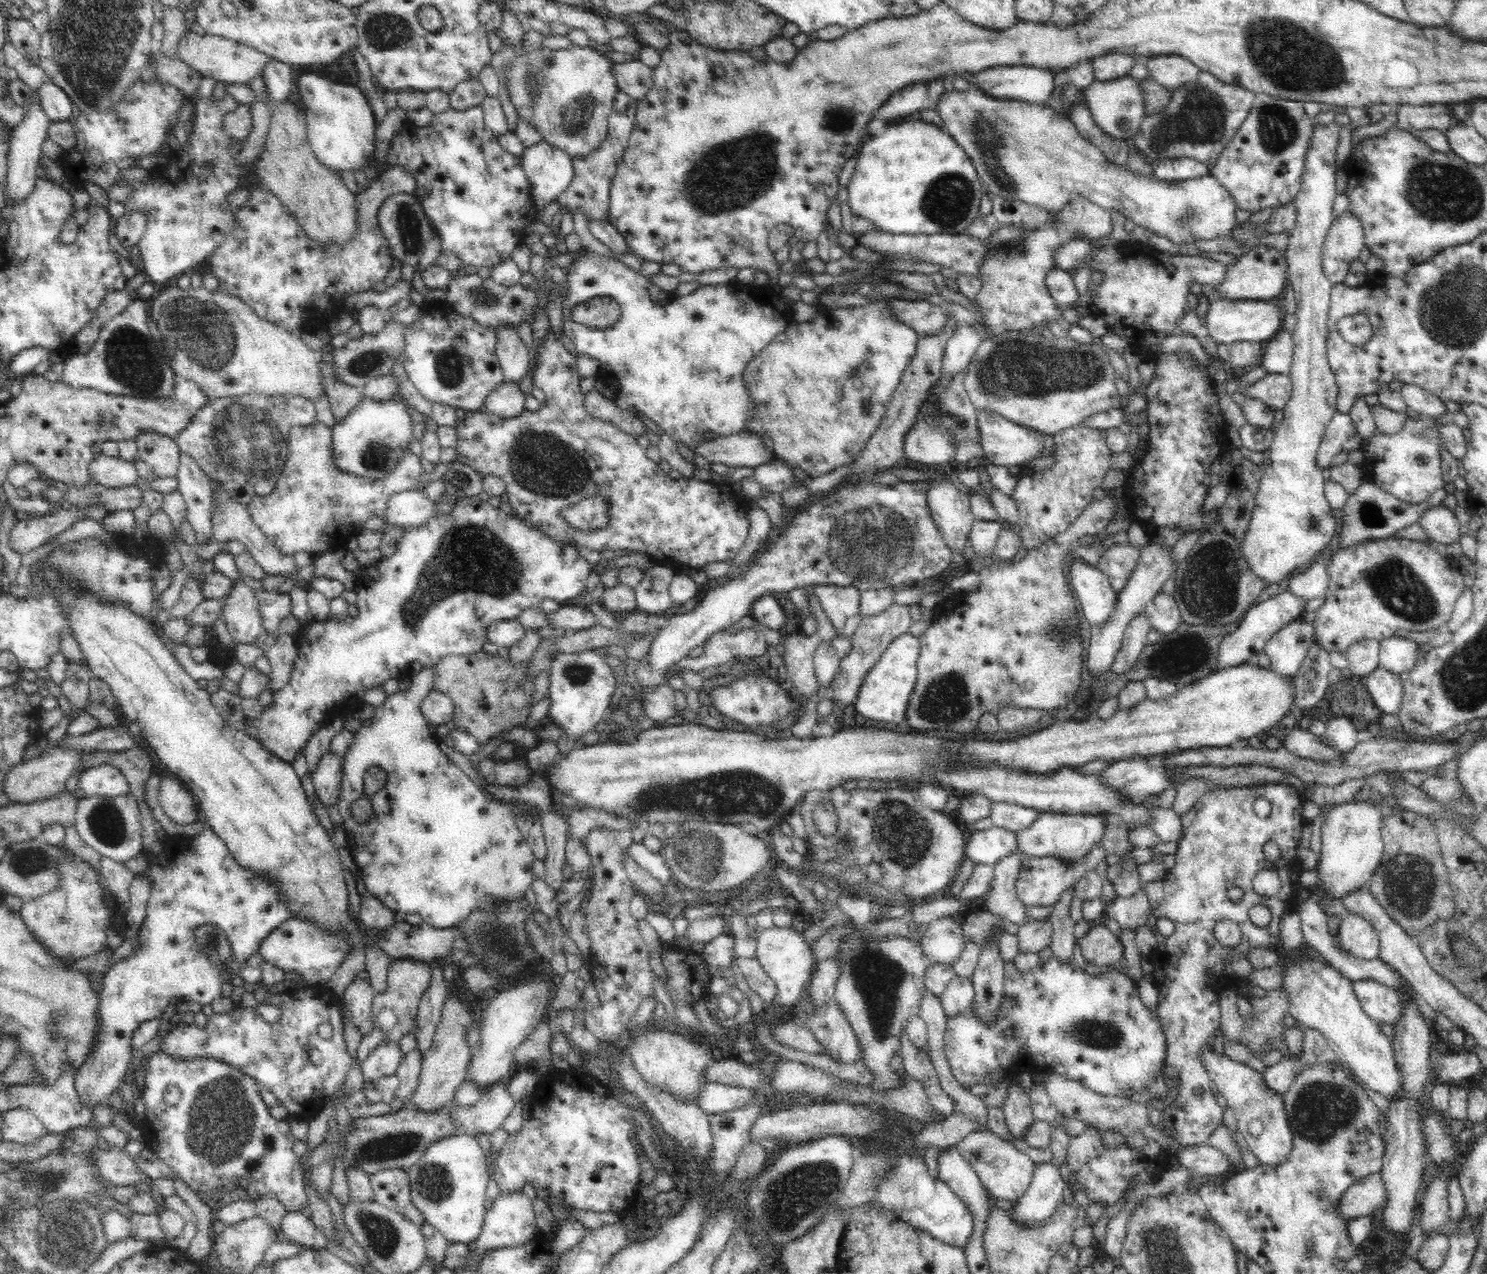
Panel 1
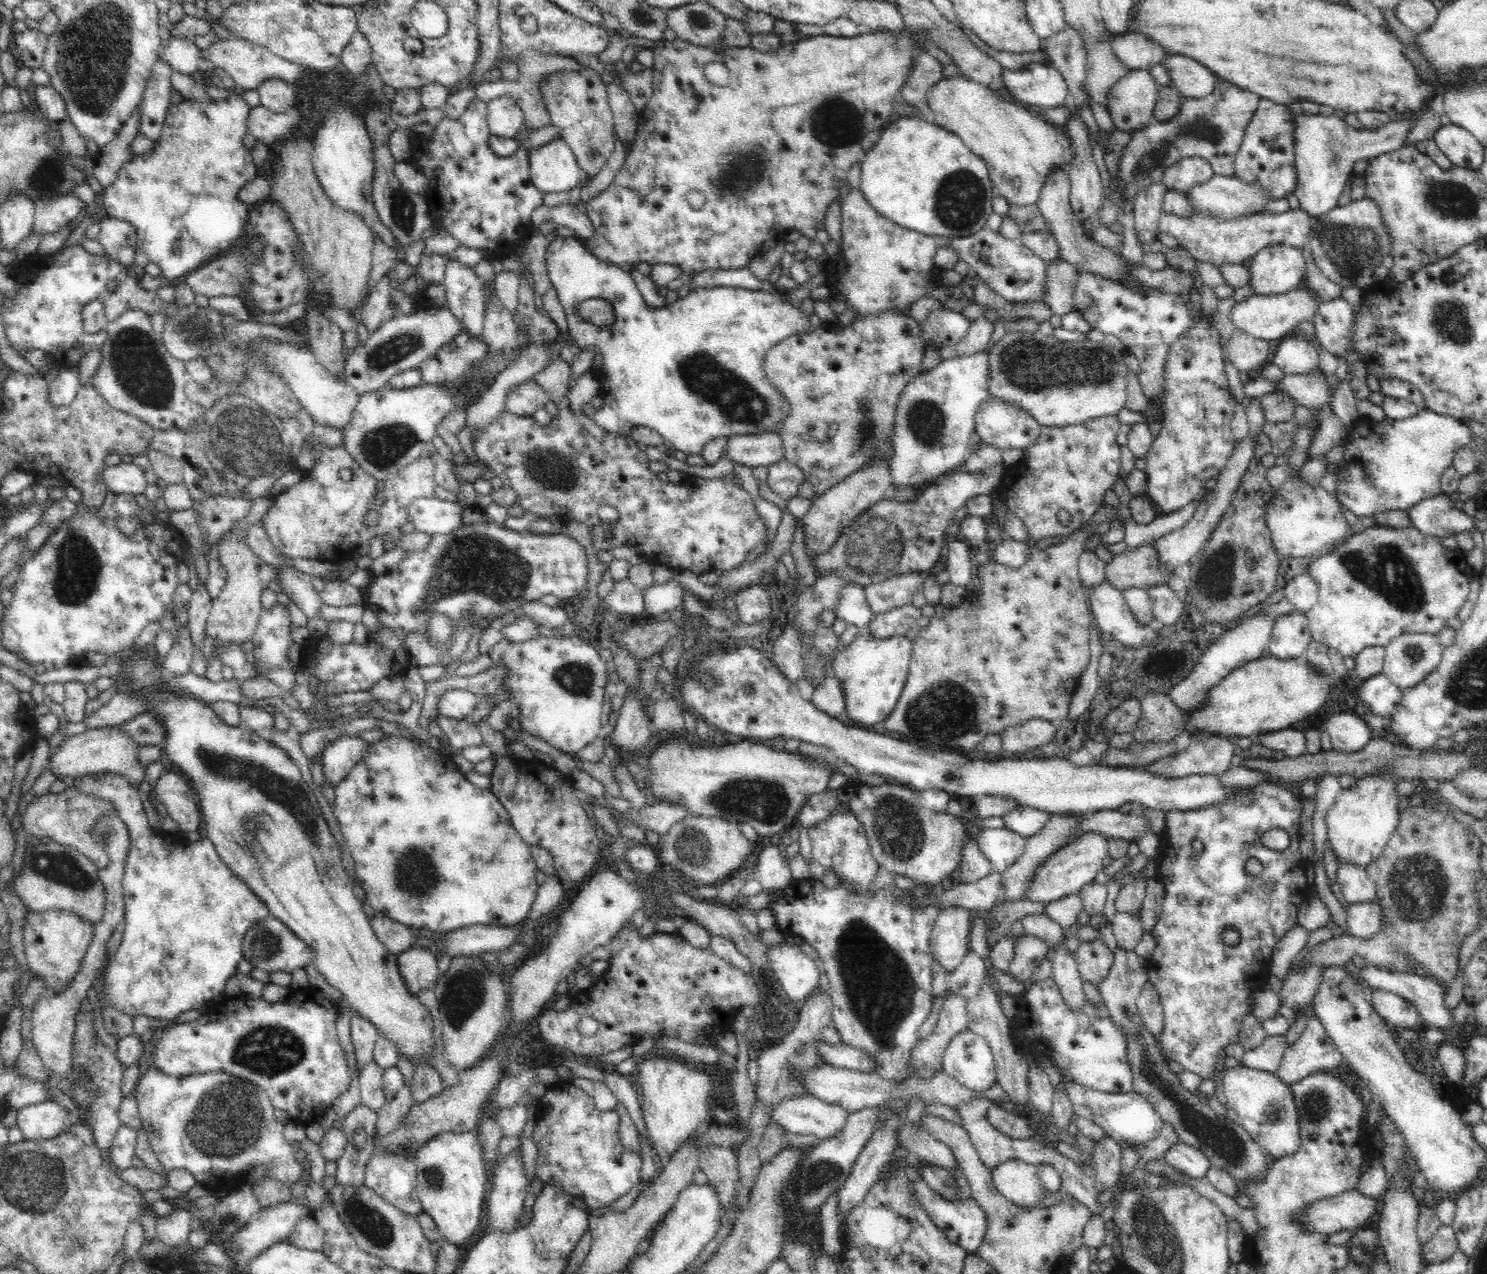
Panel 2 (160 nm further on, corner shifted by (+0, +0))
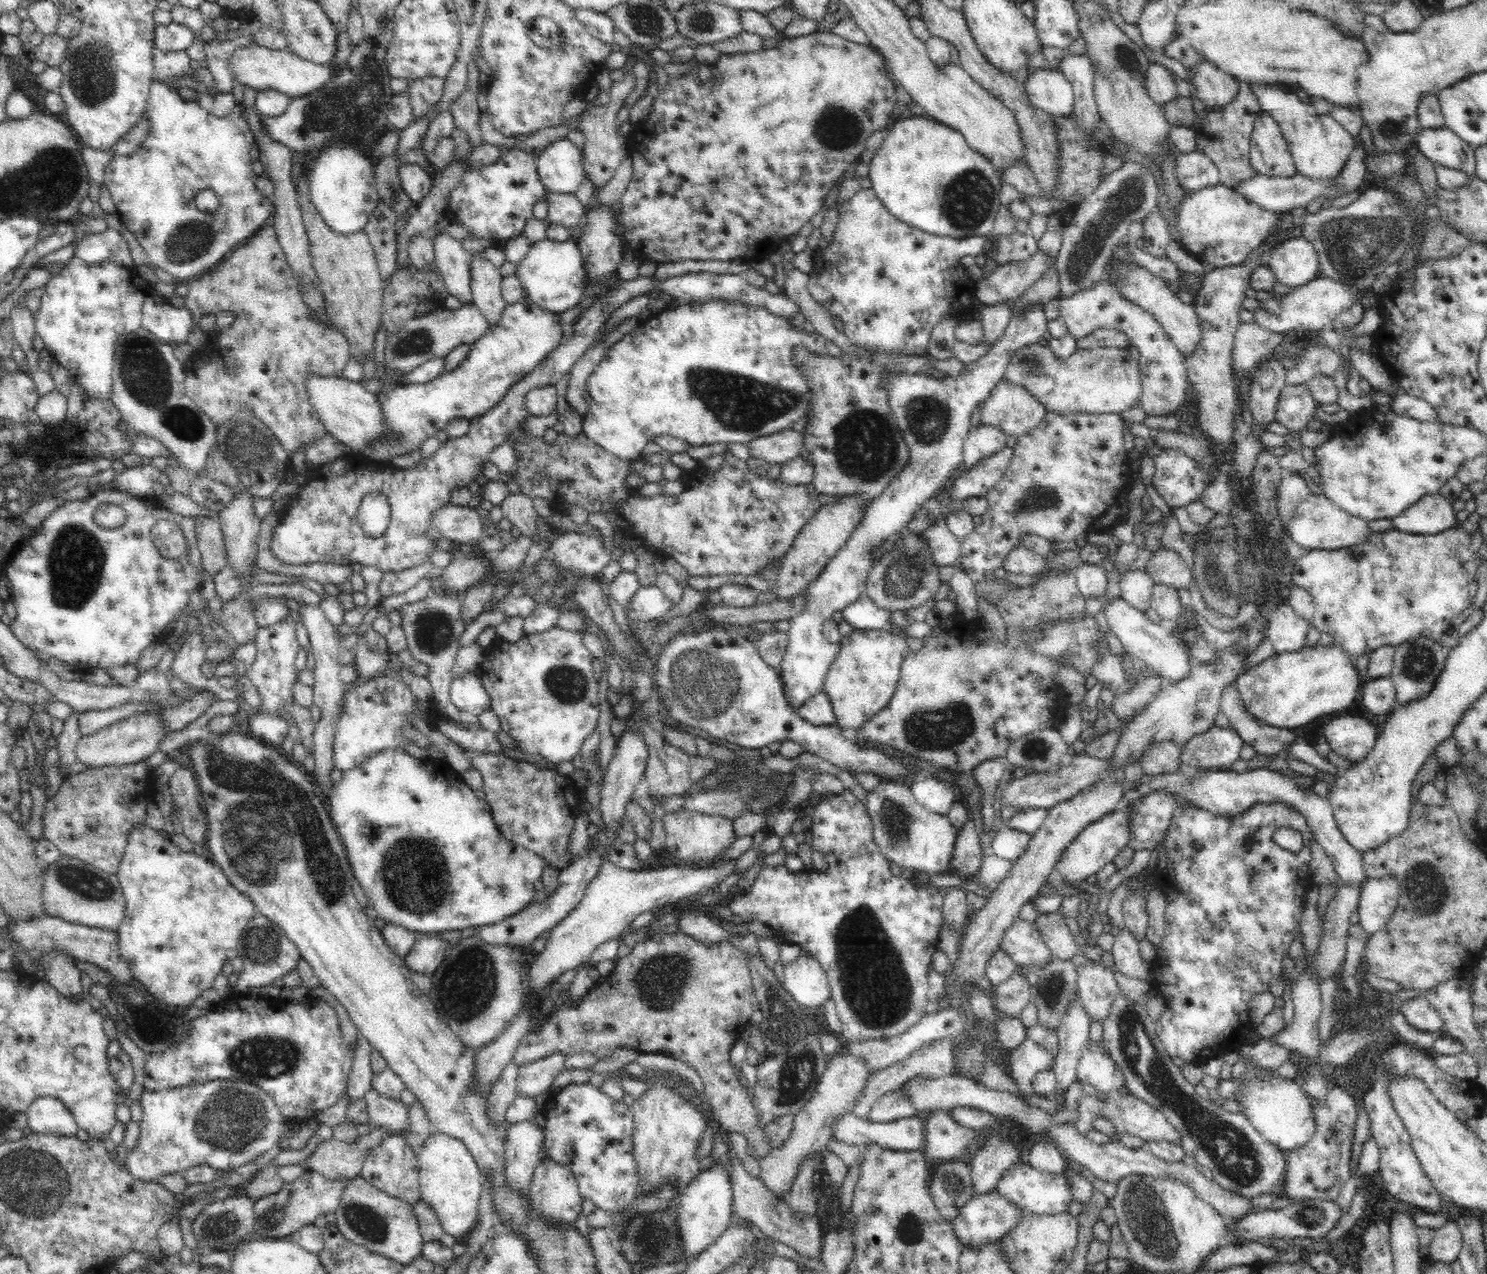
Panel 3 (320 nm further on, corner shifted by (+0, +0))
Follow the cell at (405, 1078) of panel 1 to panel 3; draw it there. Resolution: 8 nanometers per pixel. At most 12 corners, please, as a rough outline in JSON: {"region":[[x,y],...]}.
{"region":[[388,1130],[323,1141],[301,1163],[326,1178],[361,1174]]}

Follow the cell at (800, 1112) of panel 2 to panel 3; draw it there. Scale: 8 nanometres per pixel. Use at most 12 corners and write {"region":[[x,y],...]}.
{"region":[[848,1111],[833,1138],[860,1146],[921,1150],[924,1122],[916,1115],[885,1123]]}

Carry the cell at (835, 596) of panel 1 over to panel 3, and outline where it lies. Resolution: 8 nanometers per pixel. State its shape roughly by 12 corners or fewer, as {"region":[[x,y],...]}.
{"region":[[867,594],[841,610],[859,630],[892,632],[891,612]]}

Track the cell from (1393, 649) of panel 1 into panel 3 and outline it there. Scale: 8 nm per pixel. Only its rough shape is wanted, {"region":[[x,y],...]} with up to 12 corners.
{"region":[[1418,637],[1396,646],[1396,704],[1428,696],[1448,649]]}

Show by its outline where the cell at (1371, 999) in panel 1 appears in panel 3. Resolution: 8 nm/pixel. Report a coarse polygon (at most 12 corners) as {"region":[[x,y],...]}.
{"region":[[1423,997],[1404,1002],[1408,1024],[1433,1035],[1443,1030],[1442,1017]]}

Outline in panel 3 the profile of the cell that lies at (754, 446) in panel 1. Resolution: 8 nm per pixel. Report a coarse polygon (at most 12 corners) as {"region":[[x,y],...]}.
{"region":[[790,428],[747,445],[751,457],[784,465],[804,450],[803,431]]}

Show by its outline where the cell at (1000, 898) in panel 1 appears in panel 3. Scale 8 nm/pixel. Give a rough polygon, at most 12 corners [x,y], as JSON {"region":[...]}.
{"region":[[1059,912],[1035,921],[1054,958],[1081,954],[1075,936]]}

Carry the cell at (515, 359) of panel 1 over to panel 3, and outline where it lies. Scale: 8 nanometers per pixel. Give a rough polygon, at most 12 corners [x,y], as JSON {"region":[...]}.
{"region":[[470,254],[472,304],[492,327],[507,305],[500,269]]}

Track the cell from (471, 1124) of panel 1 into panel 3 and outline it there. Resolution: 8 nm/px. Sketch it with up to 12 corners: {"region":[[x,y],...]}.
{"region":[[564,1052],[518,1070],[517,1094],[538,1096],[566,1069]]}

